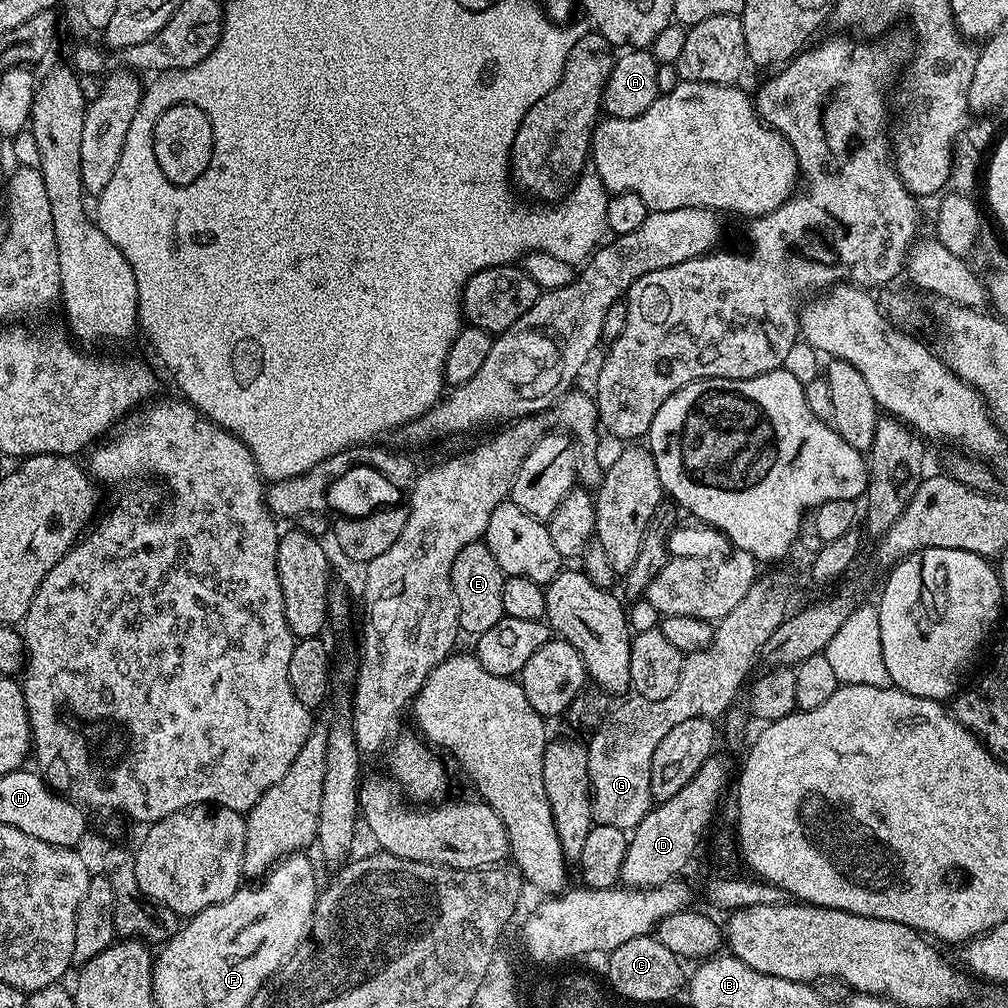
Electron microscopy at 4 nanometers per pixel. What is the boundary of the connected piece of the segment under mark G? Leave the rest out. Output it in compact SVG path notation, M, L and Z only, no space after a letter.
M768 572L757 575L750 586L746 598L730 610L715 625L711 644L696 652L687 653L682 666L682 678L678 678L678 686L666 698L661 700L644 700L633 695L632 700L624 700L609 711L603 724L591 733L592 741L587 741L588 773L592 783L592 819L595 823L616 826L625 830L636 828L646 818L646 814L654 807L650 790L650 766L654 758L654 750L658 750L658 742L678 726L678 722L686 722L686 718L723 717L728 709L737 703L736 695L740 687L753 675L752 667L760 660L762 646L766 646L766 638L778 630L778 626L789 615L788 599L792 596L792 576L788 572Z

